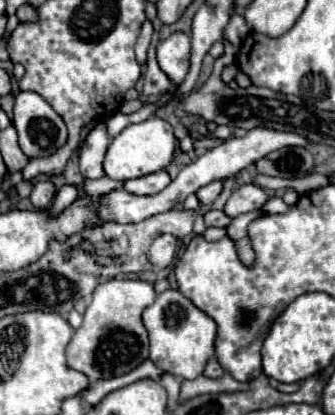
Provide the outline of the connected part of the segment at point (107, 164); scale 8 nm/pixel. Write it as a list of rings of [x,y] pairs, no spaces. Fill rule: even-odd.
[[[148,118],[140,124],[130,124],[126,126],[108,146],[106,158],[104,158],[104,170],[106,176],[110,176],[112,180],[130,180],[130,178],[140,178],[158,170],[164,170],[166,166],[170,166],[170,162],[174,160],[178,150],[176,138],[172,134],[172,126],[162,120],[162,118]]]

